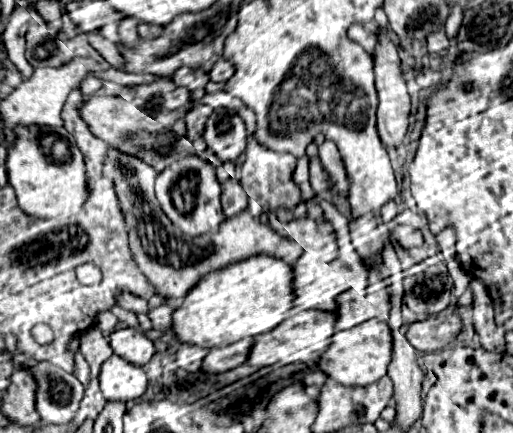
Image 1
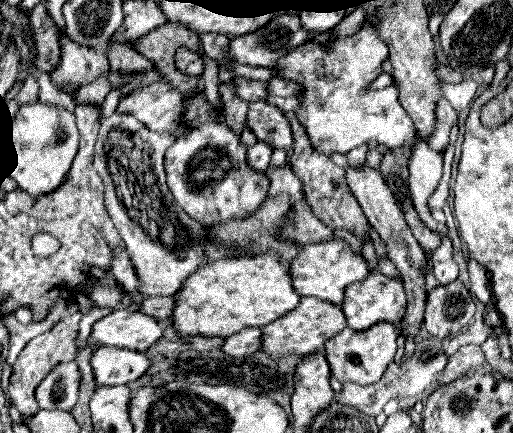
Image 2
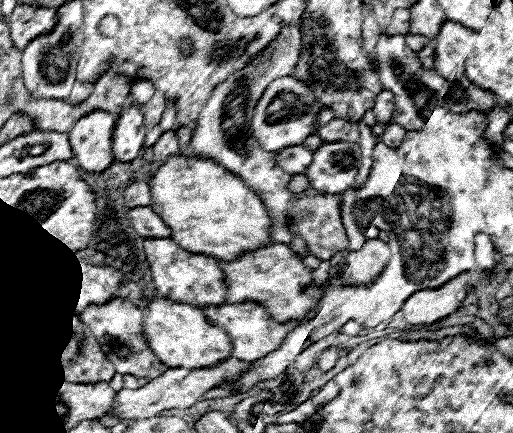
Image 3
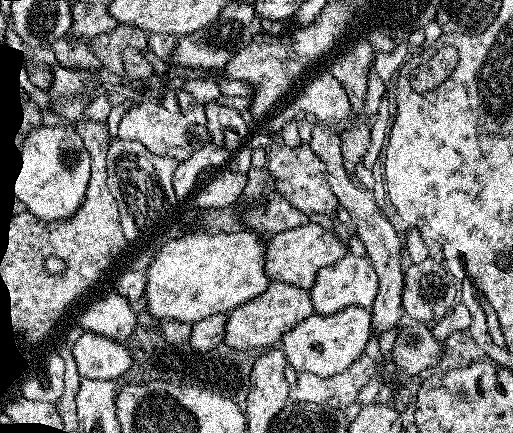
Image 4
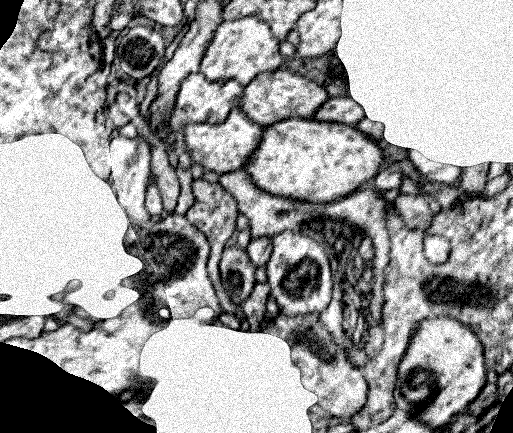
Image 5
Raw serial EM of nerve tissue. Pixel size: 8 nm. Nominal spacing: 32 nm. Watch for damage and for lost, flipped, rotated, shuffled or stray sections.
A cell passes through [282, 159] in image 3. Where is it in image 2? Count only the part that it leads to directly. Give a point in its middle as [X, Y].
[259, 157]

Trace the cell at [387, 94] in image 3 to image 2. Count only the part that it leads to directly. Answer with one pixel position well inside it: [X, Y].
[251, 90]

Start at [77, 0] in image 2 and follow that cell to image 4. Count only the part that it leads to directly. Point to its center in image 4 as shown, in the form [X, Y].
[40, 17]

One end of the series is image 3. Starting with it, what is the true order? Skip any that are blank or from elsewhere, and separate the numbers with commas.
3, 1, 5, 4, 2

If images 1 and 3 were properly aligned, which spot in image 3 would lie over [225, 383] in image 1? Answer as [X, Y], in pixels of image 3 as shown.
[118, 229]

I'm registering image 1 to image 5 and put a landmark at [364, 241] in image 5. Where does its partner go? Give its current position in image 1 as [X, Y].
[151, 255]

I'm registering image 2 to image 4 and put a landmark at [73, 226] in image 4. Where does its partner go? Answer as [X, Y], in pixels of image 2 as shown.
[60, 204]

